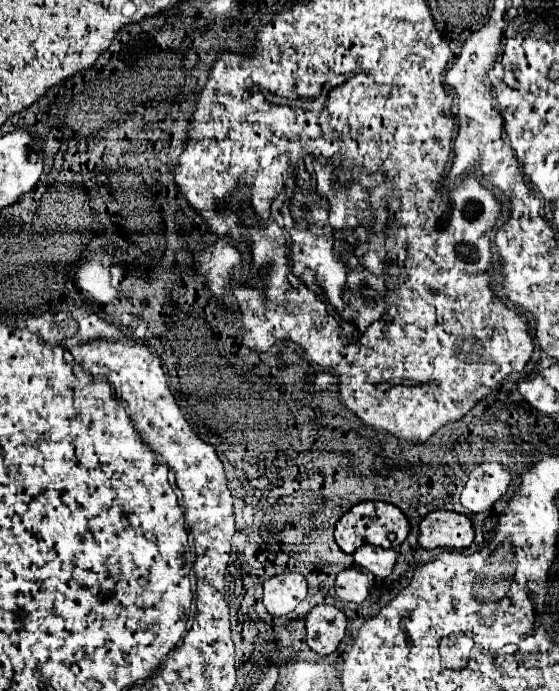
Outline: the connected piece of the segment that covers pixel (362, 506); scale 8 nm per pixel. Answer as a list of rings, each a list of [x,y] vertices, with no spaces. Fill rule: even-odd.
[[[362,501],[356,507],[352,507],[348,513],[344,513],[342,519],[336,523],[336,543],[346,553],[354,553],[364,543],[378,547],[398,547],[404,543],[408,533],[410,533],[410,523],[406,515],[396,505],[384,501]],[[388,533],[396,533],[396,539],[388,541]]]

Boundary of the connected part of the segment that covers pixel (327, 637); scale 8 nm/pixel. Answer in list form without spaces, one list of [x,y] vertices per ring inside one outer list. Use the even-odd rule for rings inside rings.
[[[316,605],[306,615],[306,643],[318,655],[332,653],[344,637],[346,615],[332,605]]]

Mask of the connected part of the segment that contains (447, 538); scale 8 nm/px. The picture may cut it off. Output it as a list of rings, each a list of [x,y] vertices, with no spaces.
[[[432,511],[420,523],[418,543],[424,549],[462,549],[474,541],[474,525],[468,515],[456,511]]]

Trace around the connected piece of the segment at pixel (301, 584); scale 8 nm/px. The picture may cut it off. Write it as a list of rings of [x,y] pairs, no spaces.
[[[300,573],[274,575],[264,583],[264,605],[270,615],[288,615],[306,597],[306,579]]]

